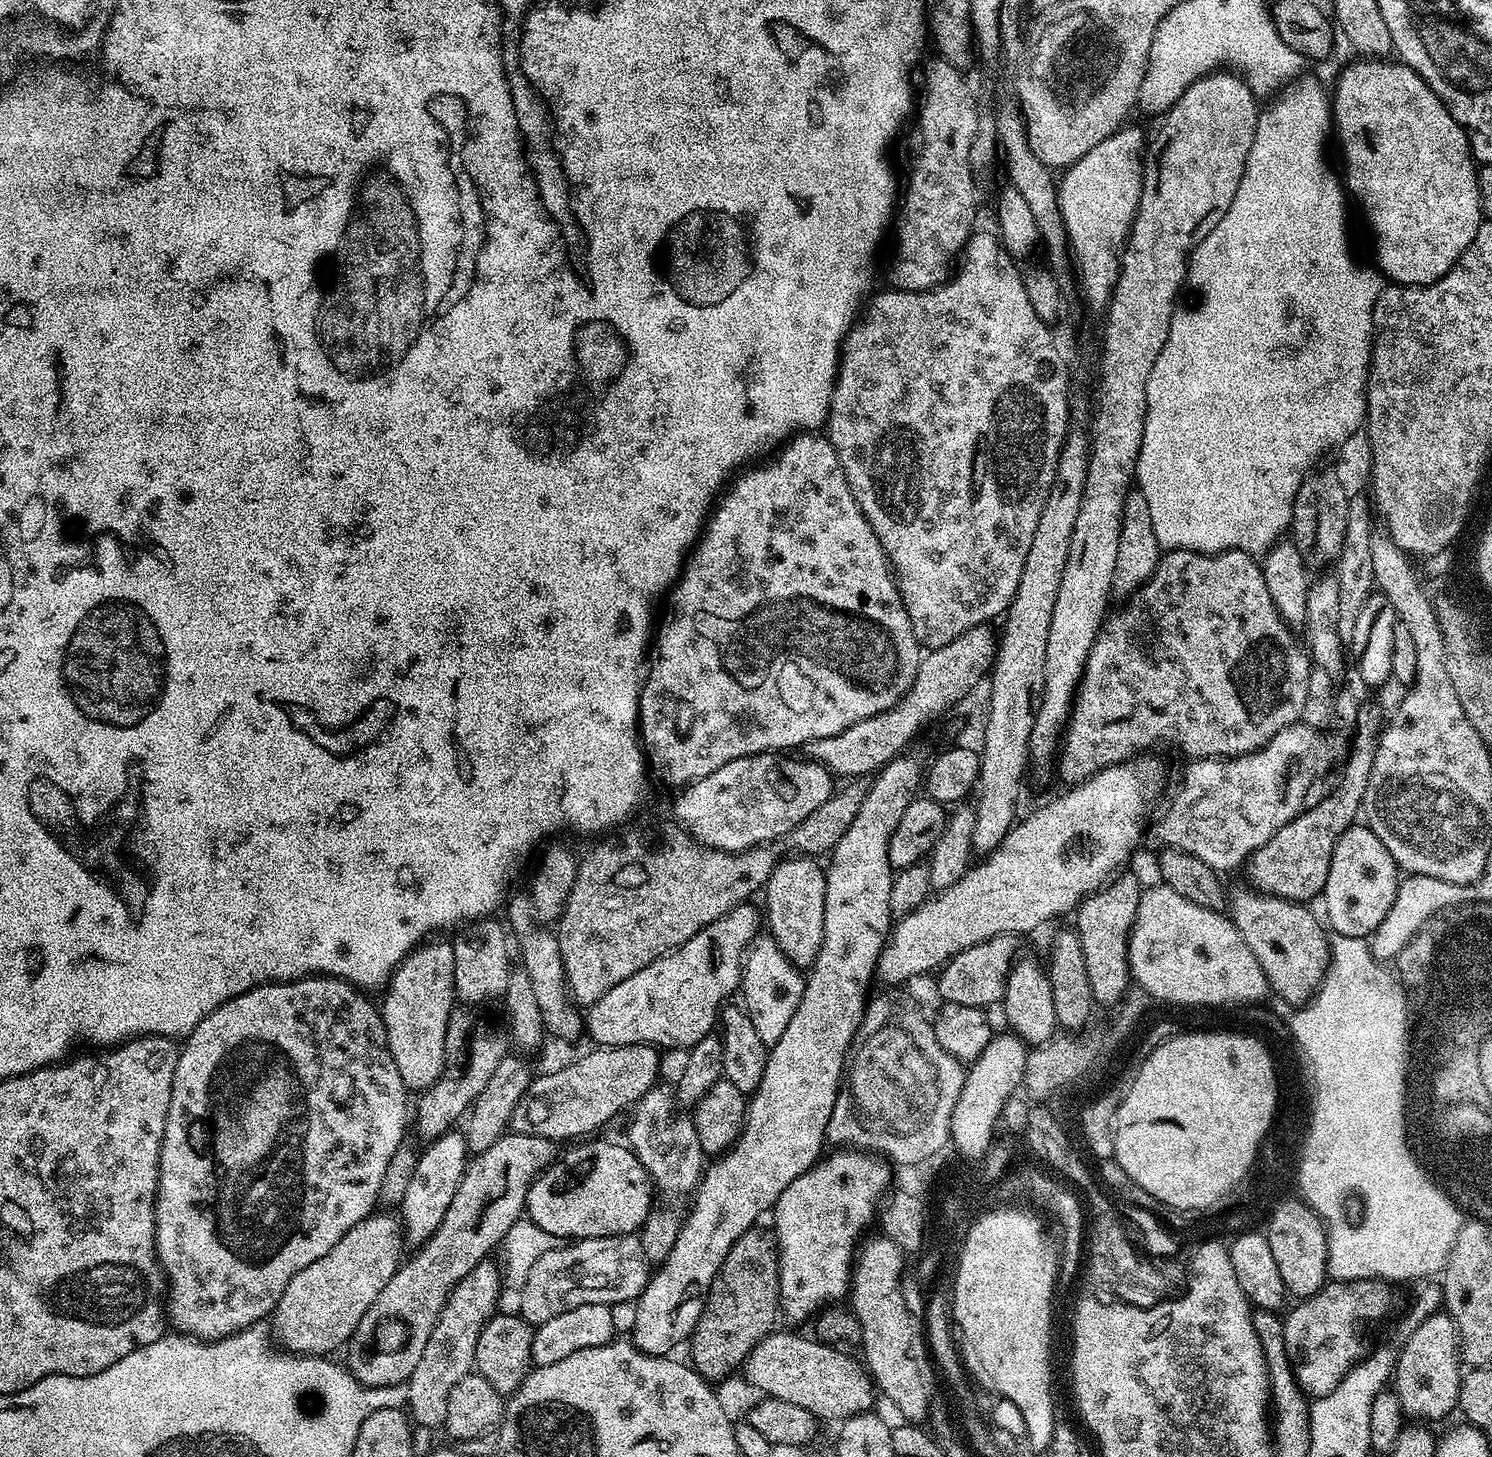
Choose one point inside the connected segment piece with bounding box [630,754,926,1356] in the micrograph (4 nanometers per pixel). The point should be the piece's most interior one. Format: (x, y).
(787, 1121)

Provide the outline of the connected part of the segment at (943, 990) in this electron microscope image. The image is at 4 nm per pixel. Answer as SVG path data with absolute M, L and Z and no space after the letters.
M1005 934L1002 936L995 936L994 938L990 938L986 942L978 942L978 946L970 946L966 950L962 950L957 956L952 957L951 960L948 961L947 964L943 965L939 969L938 977L940 976L940 981L937 982L936 988L940 991L940 1000L950 1003L957 1004L958 1006L974 1006L975 1008L983 1008L987 1009L989 1007L988 1004L996 1004L999 1005L1004 998L1004 982L1008 978L1008 972L1012 969L1014 961L1017 959L1018 951L1016 952L1016 940L1017 937L1012 934Z

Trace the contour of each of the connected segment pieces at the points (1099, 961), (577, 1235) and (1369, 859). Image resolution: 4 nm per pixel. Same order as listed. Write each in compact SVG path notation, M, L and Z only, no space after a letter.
M1128 871L1113 875L1104 887L1089 894L1074 912L1074 931L1080 935L1082 958L1086 958L1086 974L1090 974L1090 990L1097 1005L1116 1004L1121 999L1120 1004L1128 996L1128 937L1142 893L1139 878Z
M588 1138L571 1145L568 1153L552 1161L551 1166L537 1176L528 1191L527 1219L542 1230L568 1241L589 1240L603 1236L630 1236L639 1233L654 1207L654 1187L651 1177L635 1153L623 1143Z
M1363 823L1353 824L1345 830L1342 838L1338 838L1334 846L1334 854L1330 858L1330 874L1326 878L1326 886L1322 893L1324 912L1328 915L1327 927L1338 936L1371 937L1382 920L1386 918L1387 911L1394 905L1395 894L1401 879L1396 860L1390 854L1390 850L1382 846L1378 834L1374 834Z

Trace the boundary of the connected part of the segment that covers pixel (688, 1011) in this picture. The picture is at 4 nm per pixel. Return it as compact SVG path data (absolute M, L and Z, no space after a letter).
M745 902L734 906L722 918L710 922L690 942L681 948L675 948L662 958L650 962L638 974L630 974L626 982L618 982L614 990L606 990L598 1002L591 1005L586 1012L586 1032L592 1035L592 1044L606 1048L630 1046L631 1044L650 1044L657 1049L684 1048L690 1050L702 1038L713 1035L718 1024L718 1017L726 1002L731 1001L732 995L737 995L740 979L744 973L744 957L748 948L756 939L762 928L762 916L756 913L755 903Z

